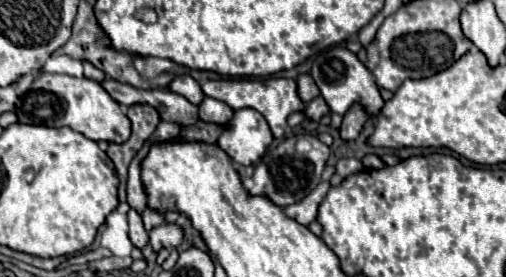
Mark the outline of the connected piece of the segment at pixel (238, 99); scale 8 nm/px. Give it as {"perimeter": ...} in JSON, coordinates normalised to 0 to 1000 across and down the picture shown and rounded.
{"perimeter":[[[530,278],[530,285],[415,285],[399,307],[403,343],[443,365],[458,394],[478,394],[478,386],[498,386],[522,415],[522,430],[534,451],[534,473],[545,502],[561,495],[561,458],[565,430],[573,408],[597,401],[601,372],[589,350],[585,329],[585,292],[581,285],[557,285],[557,278]]]}

